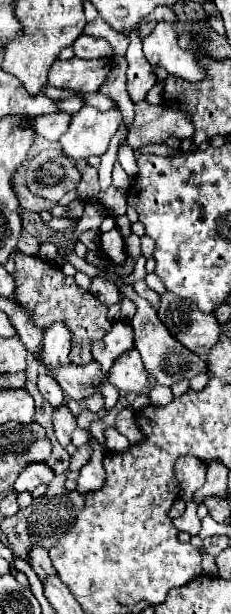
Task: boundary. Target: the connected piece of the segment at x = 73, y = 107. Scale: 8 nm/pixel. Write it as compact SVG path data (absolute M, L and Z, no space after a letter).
M76 94L76 96L72 96L72 98L66 98L64 102L60 102L60 110L66 110L68 114L74 114L76 110L80 110L82 106L84 106L84 96L82 94Z

